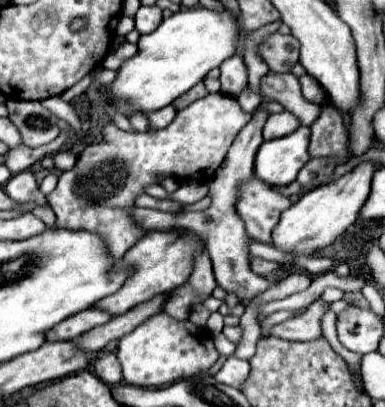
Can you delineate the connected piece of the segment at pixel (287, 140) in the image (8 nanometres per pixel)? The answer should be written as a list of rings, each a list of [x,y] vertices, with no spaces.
[[[301,126],[295,132],[263,142],[255,156],[255,176],[275,188],[287,186],[297,178],[297,172],[309,162],[309,128]]]

